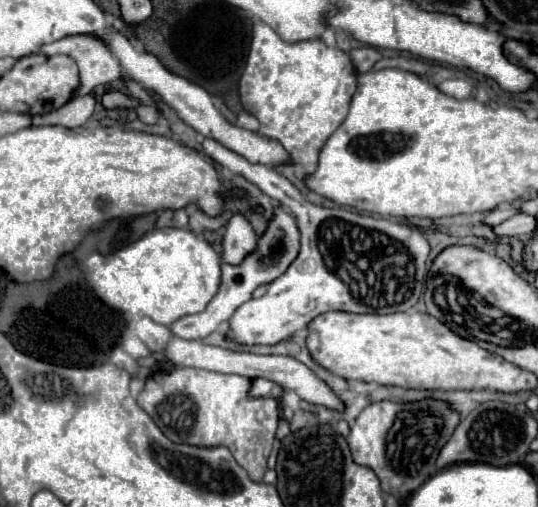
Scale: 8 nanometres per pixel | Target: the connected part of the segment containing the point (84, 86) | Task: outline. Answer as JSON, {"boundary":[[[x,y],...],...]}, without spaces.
{"boundary":[[[69,35],[59,41],[43,45],[45,55],[69,55],[79,67],[79,85],[73,97],[87,95],[97,85],[109,85],[121,75],[121,65],[109,45],[95,35]]]}

